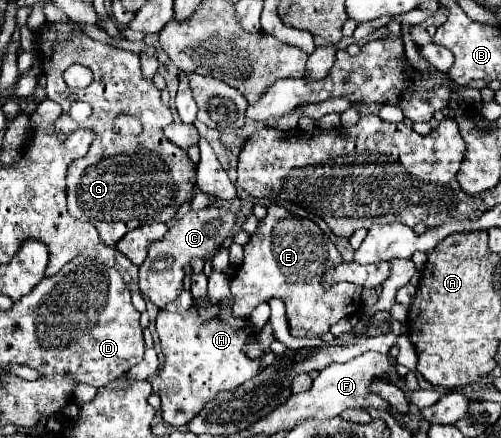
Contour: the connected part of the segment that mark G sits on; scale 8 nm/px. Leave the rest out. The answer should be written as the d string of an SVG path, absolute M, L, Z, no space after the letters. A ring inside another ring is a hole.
M50 23L42 29L40 39L42 69L48 79L46 95L62 105L62 115L54 123L56 131L68 135L78 127L88 127L96 133L90 151L74 161L76 177L66 179L70 215L96 225L106 245L116 245L126 233L142 225L174 219L180 205L192 197L196 165L184 149L174 147L162 135L162 127L174 121L172 111L162 103L154 81L142 75L140 57L132 51L94 41L72 23ZM74 63L94 73L92 83L84 89L72 89L62 79L62 73ZM120 113L130 113L142 121L144 129L136 137L136 145L130 137L114 133L114 121Z

